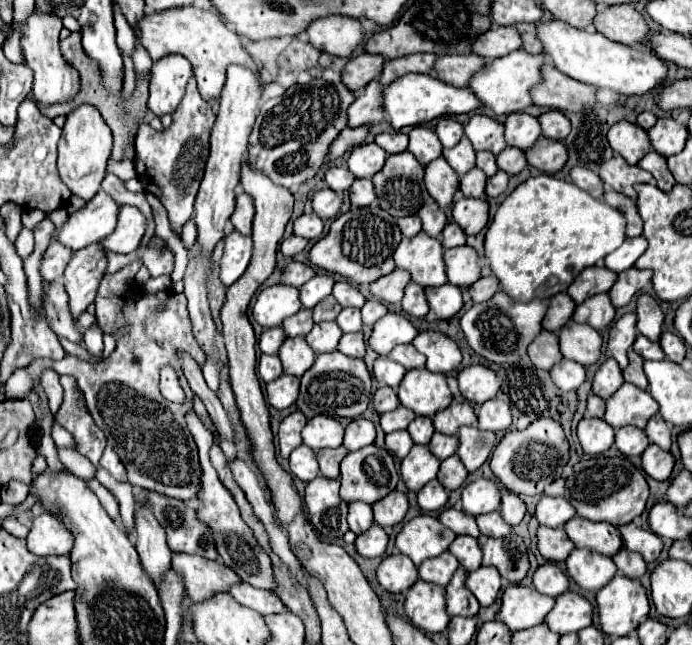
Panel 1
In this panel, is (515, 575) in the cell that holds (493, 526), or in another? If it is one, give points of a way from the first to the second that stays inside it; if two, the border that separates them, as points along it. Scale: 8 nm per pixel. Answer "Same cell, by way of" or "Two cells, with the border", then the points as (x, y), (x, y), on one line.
Two cells, with the border (480, 535), (486, 535), (487, 537), (503, 538), (507, 537), (507, 535), (510, 535), (512, 532)

